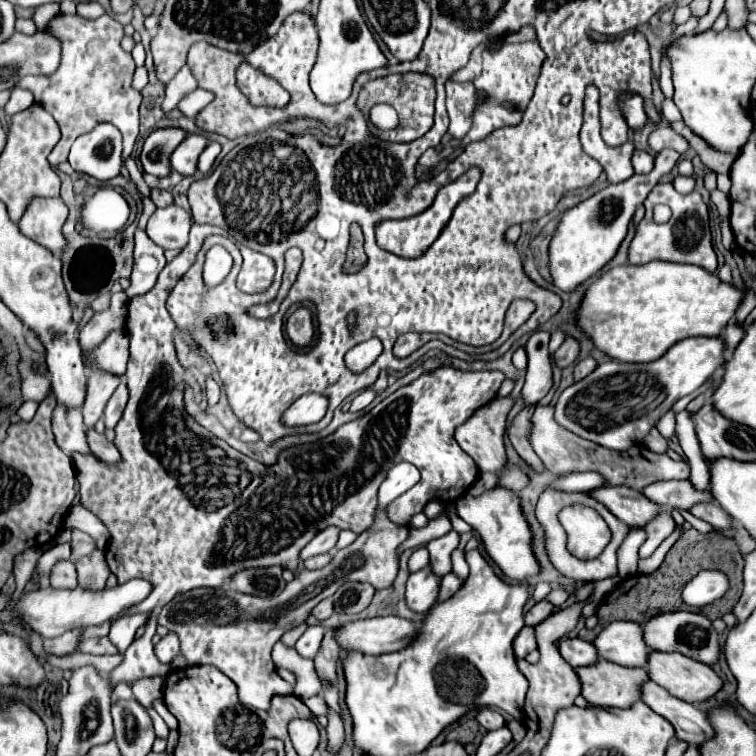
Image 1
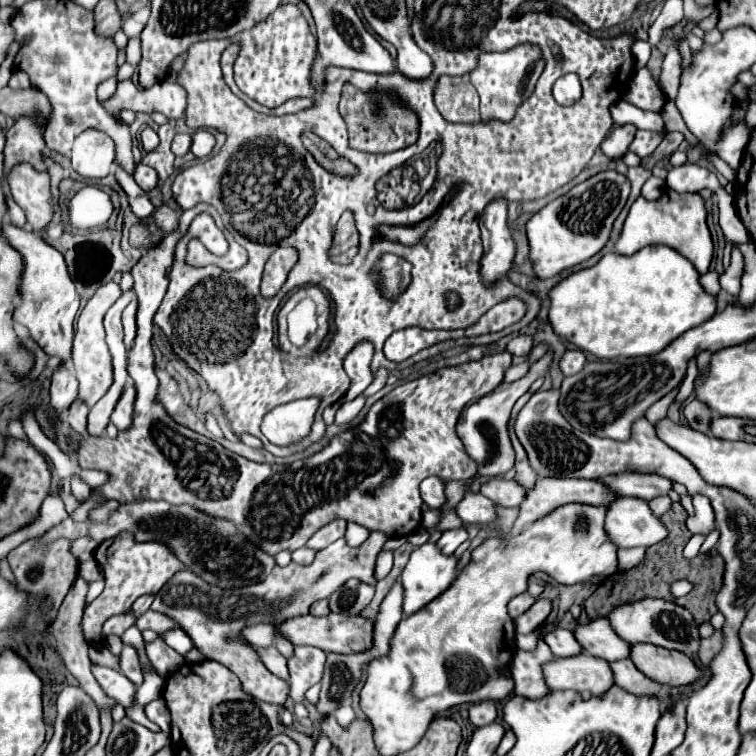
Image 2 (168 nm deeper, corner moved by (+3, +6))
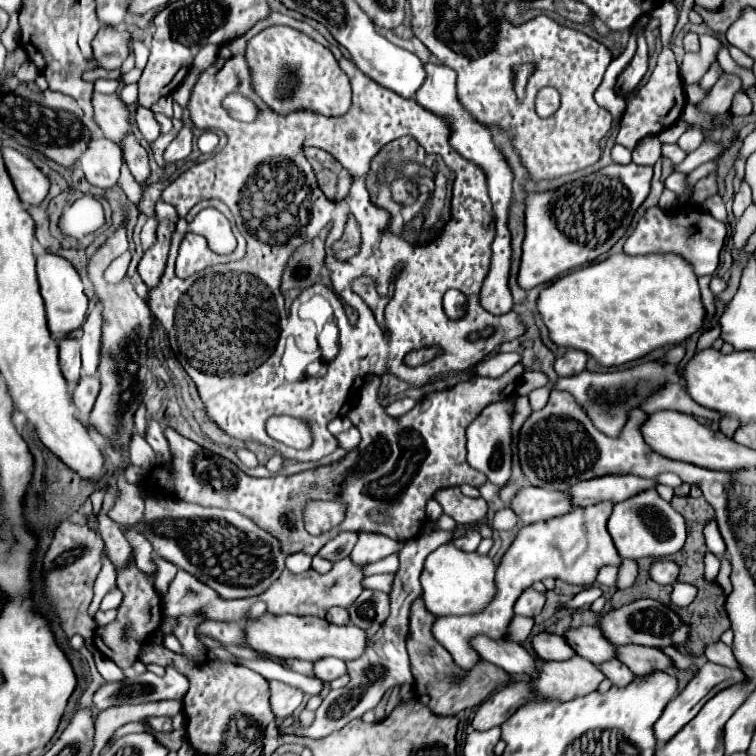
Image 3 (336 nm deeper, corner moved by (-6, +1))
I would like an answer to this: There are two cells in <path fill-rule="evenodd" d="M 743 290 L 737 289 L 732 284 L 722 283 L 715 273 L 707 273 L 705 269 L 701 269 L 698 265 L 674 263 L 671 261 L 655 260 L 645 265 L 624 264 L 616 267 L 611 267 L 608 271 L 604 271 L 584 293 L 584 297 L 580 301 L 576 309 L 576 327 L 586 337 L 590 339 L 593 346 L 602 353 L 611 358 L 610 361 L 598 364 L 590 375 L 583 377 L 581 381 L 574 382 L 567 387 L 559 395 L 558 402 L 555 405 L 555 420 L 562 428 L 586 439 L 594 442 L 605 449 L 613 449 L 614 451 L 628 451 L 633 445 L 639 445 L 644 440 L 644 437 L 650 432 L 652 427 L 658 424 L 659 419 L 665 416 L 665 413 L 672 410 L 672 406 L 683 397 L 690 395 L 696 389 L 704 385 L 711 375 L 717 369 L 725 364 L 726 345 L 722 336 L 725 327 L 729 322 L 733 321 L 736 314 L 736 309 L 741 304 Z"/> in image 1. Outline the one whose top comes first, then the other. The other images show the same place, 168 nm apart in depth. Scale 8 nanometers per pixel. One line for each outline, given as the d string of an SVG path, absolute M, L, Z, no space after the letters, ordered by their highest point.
M655 260L645 265L624 264L604 271L584 293L576 309L576 327L593 346L611 360L621 363L650 363L665 355L678 341L690 337L721 336L733 321L741 304L743 290L722 283L715 273L707 273L698 265Z
M723 336L690 337L678 341L670 347L665 355L650 363L621 363L610 360L598 364L590 375L581 381L574 382L559 395L555 405L555 420L562 428L594 442L605 449L614 451L628 451L633 445L639 445L652 427L658 424L665 413L672 410L672 406L683 397L690 395L704 385L717 369L725 364L726 345Z

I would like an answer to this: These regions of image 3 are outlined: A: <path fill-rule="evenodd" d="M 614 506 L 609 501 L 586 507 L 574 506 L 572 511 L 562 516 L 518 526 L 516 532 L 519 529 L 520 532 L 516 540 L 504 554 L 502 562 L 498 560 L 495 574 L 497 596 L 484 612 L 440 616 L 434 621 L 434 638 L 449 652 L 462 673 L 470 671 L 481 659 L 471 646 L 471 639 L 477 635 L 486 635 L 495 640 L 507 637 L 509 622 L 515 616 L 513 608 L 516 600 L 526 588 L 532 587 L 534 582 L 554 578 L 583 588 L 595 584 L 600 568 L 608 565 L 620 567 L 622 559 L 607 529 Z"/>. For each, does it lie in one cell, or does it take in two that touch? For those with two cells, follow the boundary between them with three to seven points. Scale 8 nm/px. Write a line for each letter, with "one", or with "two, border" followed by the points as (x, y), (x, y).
A: one

